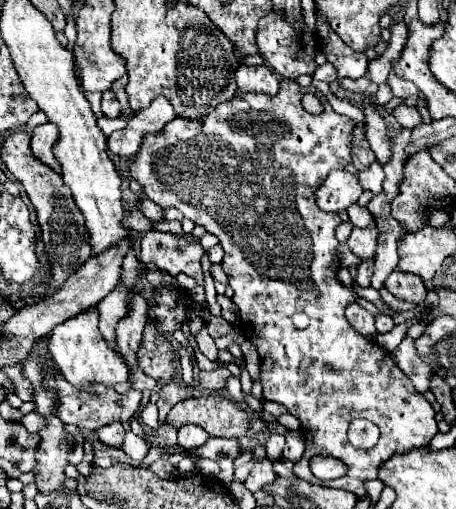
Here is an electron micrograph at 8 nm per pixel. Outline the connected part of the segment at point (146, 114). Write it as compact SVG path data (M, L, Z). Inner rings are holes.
M156 97L150 107L130 117L124 129L114 131L108 137L108 151L118 157L134 157L140 151L144 137L148 133L158 133L174 117L176 115L172 113L172 105L168 105L168 99Z

